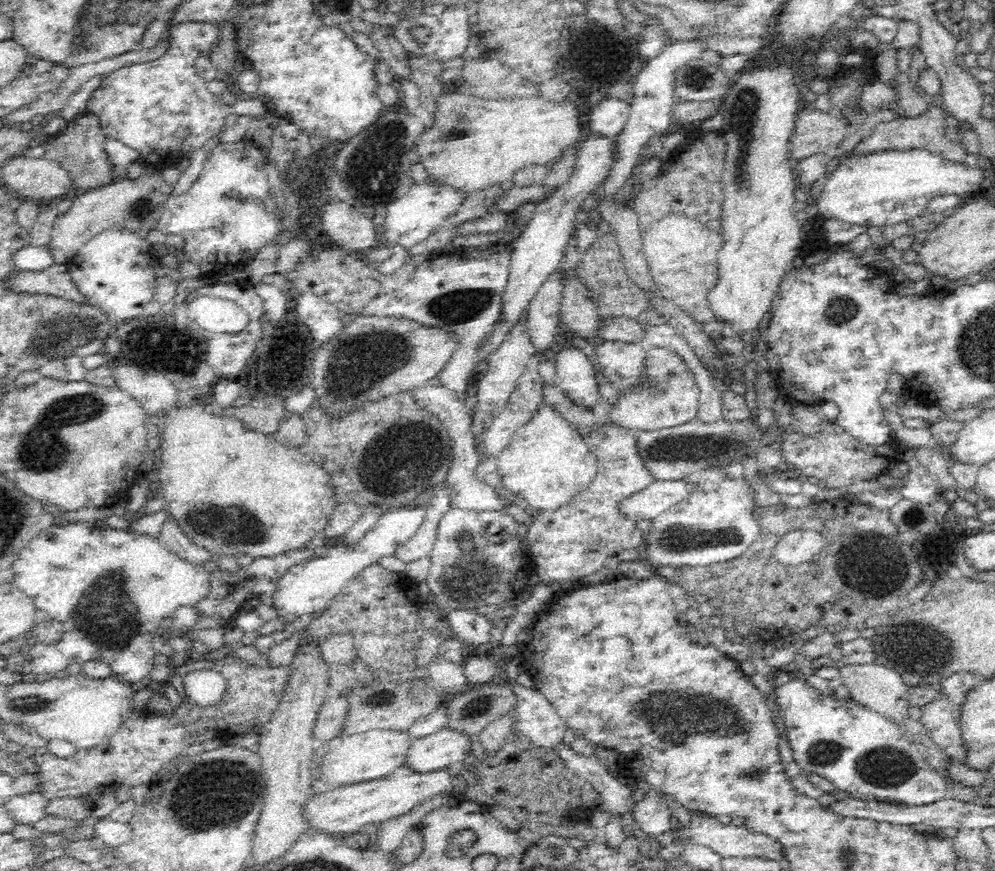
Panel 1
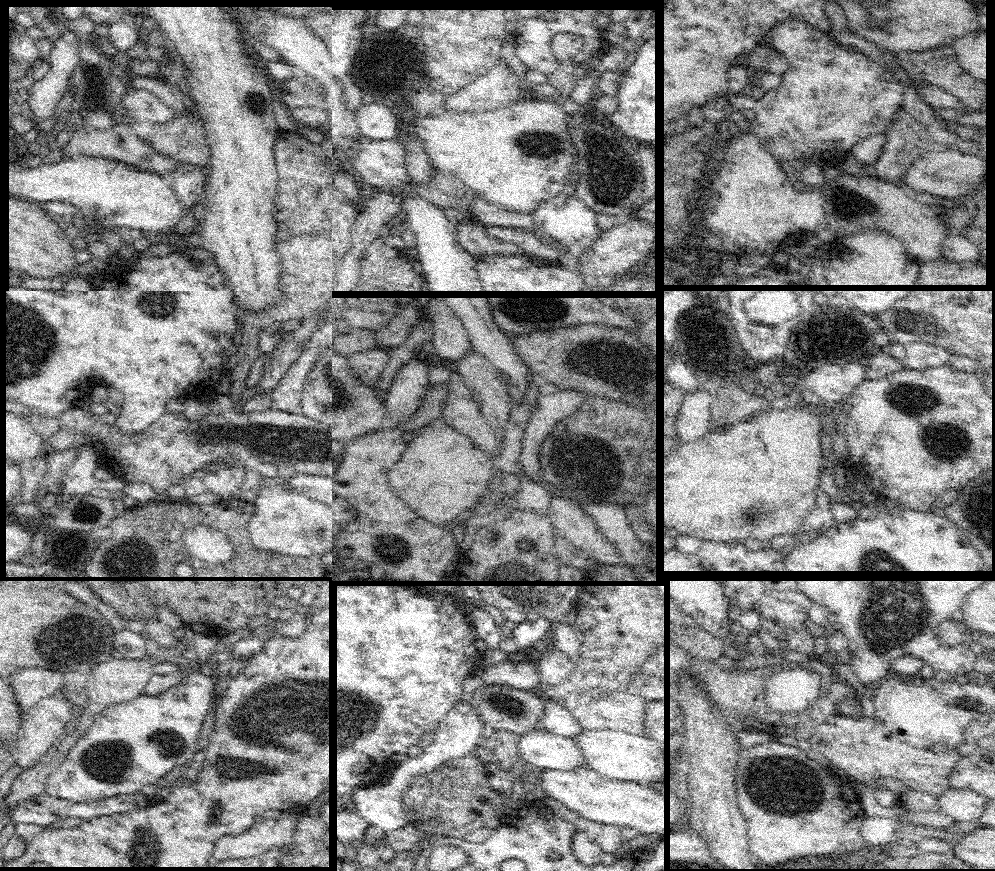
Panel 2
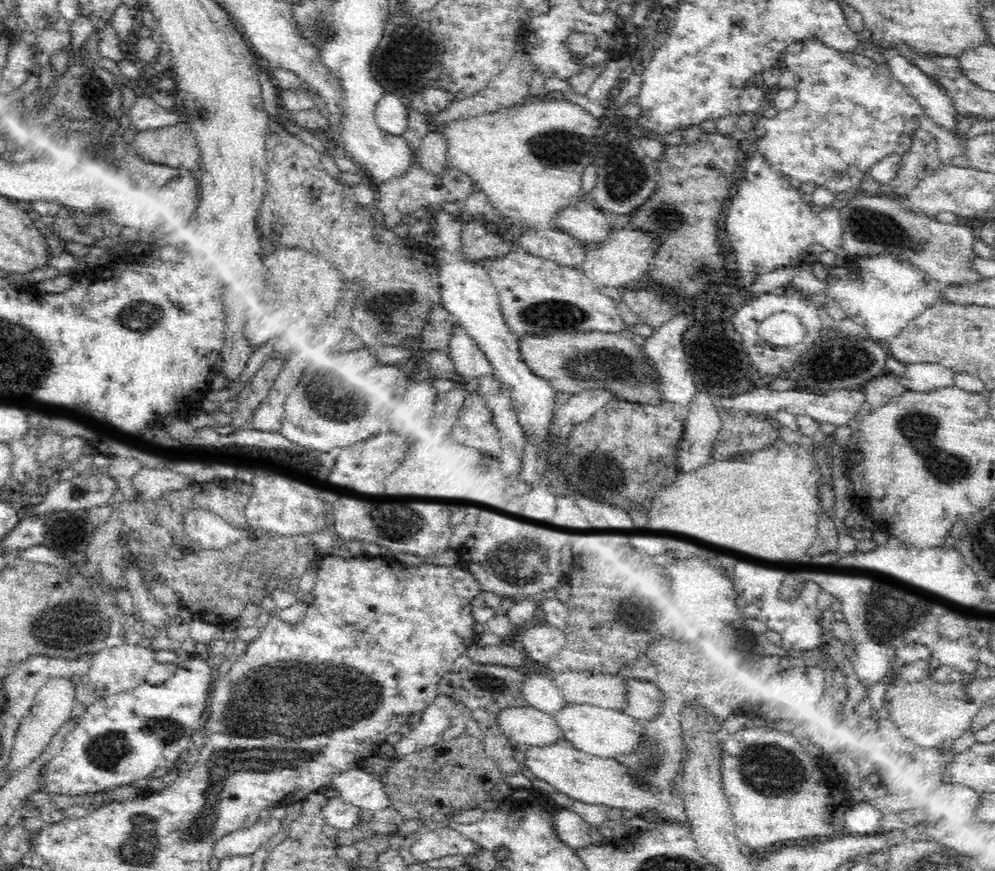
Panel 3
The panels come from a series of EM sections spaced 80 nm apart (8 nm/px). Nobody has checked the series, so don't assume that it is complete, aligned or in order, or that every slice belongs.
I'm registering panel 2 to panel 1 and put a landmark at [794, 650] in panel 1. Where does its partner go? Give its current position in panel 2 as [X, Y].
[197, 645]

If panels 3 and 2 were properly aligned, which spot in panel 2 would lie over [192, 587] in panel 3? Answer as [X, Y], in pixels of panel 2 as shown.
[191, 602]

